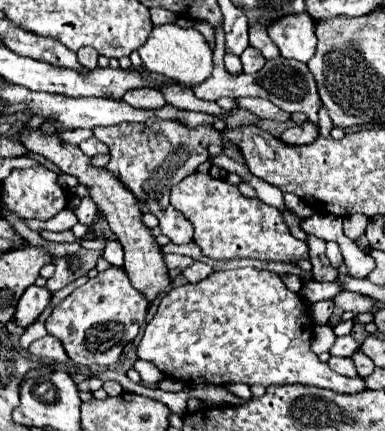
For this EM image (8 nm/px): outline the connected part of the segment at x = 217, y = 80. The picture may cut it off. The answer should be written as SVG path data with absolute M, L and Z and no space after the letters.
M222 27L215 31L215 48L213 50L214 72L210 76L210 80L204 80L202 84L198 84L196 88L192 88L196 98L202 100L218 100L220 96L232 96L232 98L258 97L266 98L270 102L274 102L276 106L284 108L286 112L304 112L308 114L308 118L312 122L318 120L318 106L320 106L320 96L316 92L316 82L314 76L310 74L308 66L298 62L298 60L288 60L288 58L274 58L268 60L262 70L254 72L254 74L240 74L240 76L232 76L226 72L224 66L225 50L225 33Z

